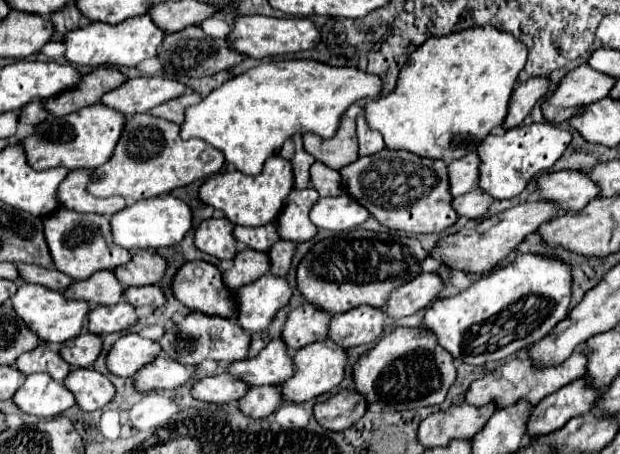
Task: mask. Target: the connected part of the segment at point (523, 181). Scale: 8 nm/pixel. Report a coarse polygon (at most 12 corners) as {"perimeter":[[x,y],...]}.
{"perimeter":[[531,122],[491,134],[477,154],[479,188],[519,196],[571,144]]}

